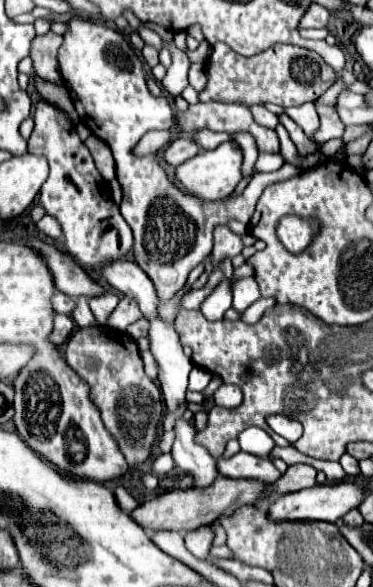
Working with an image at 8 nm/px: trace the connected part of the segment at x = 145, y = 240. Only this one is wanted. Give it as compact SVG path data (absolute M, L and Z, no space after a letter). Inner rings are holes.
M74 17L70 31L58 55L60 73L74 95L74 107L82 123L100 139L108 143L116 161L116 177L122 185L122 217L134 233L134 261L154 281L162 301L172 299L186 283L188 273L204 261L212 251L212 235L218 225L230 221L248 223L263 190L276 179L290 179L298 173L296 167L284 163L282 169L272 173L258 173L240 195L228 195L218 201L204 201L190 191L170 181L166 167L156 155L134 155L136 143L152 129L172 129L176 119L166 97L154 97L144 79L144 69L120 33L114 29Z

